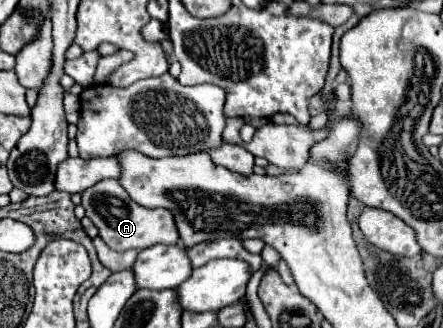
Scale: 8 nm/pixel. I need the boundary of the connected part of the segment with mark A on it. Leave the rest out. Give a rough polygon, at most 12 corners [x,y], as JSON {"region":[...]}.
{"region":[[116,179],[82,193],[114,251],[180,241],[170,211],[134,203]]}

